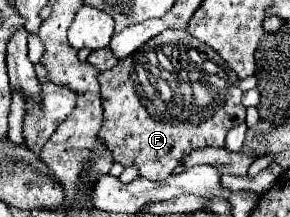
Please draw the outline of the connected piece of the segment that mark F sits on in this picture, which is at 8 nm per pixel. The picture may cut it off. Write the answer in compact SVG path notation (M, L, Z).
M166 29L160 35L146 41L134 55L118 61L116 67L100 71L98 75L104 121L98 133L98 141L106 145L116 163L124 167L136 165L140 175L150 181L164 181L180 159L202 147L224 147L226 133L244 123L246 109L240 103L242 91L238 89L238 77L222 63L220 55L206 47L206 43L186 35L186 31Z

